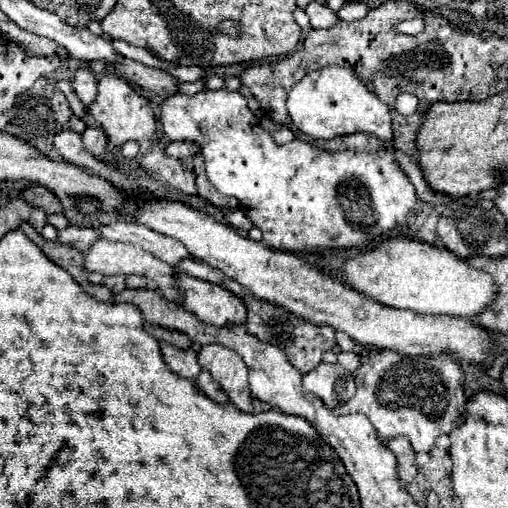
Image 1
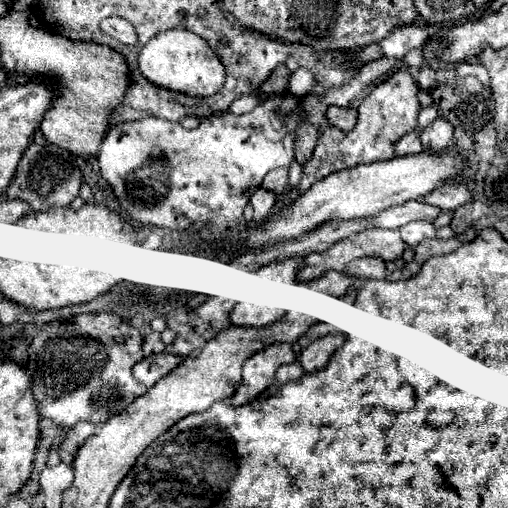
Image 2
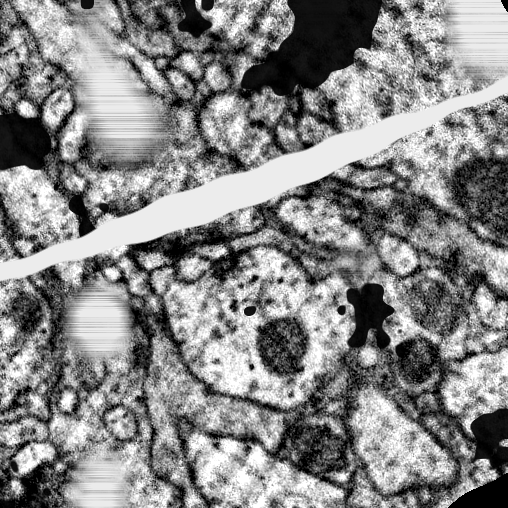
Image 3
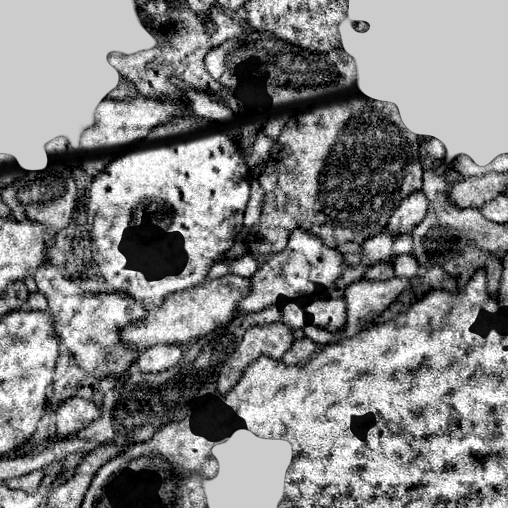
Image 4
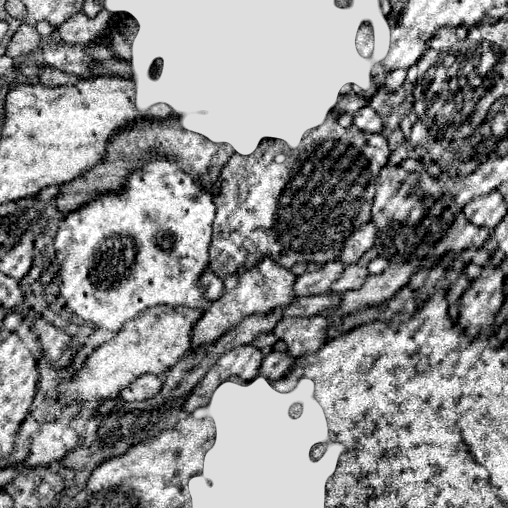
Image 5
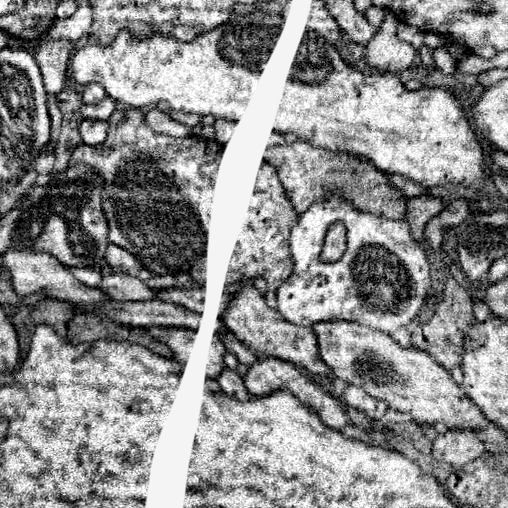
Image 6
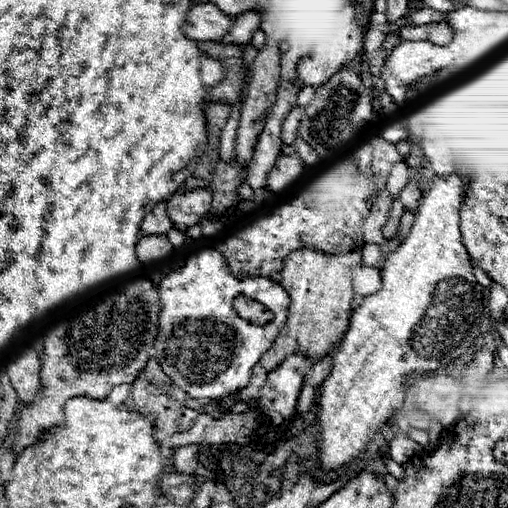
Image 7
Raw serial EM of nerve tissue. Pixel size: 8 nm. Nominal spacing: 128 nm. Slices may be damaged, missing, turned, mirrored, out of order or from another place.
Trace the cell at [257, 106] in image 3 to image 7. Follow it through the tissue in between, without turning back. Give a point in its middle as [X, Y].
[185, 209]

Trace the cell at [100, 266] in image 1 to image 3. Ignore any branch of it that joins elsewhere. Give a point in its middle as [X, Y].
[223, 120]

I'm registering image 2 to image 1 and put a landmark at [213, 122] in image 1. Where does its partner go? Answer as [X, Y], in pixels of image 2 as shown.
[302, 95]

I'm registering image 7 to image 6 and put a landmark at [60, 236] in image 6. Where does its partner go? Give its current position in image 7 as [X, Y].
[330, 111]

